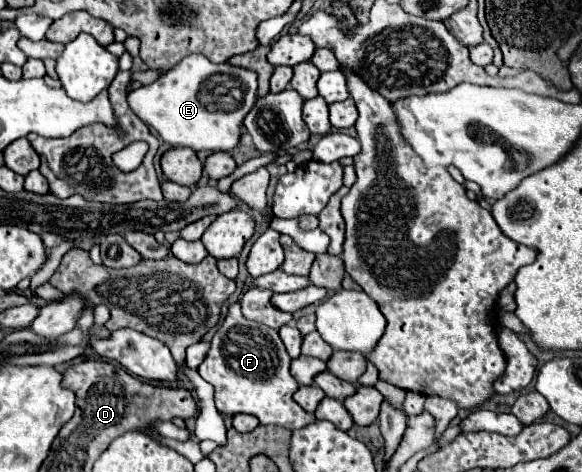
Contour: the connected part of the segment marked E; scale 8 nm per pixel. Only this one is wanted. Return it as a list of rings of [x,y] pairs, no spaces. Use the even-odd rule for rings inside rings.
[[[195,53],[177,63],[177,67],[169,69],[157,81],[133,89],[129,93],[131,111],[149,127],[153,127],[159,137],[171,147],[189,147],[193,151],[231,151],[237,147],[241,137],[243,117],[249,113],[257,99],[257,73],[241,67],[233,67],[227,63],[211,63],[207,57]]]

